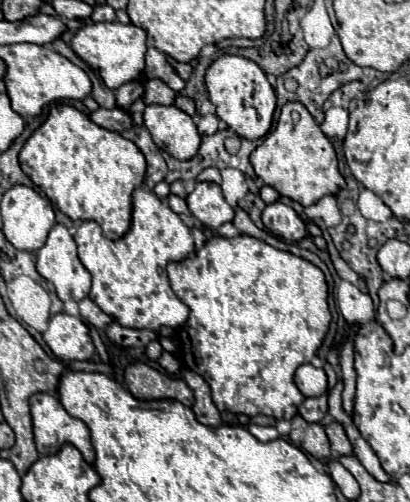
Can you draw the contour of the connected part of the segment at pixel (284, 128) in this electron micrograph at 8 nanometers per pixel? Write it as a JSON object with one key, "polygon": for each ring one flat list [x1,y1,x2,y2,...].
{"polygon":[[301,103,283,105,275,131,271,131,253,151,251,165,265,185,277,189,283,197,289,197,303,207,317,203,325,195,337,195,345,187,331,141,323,135,317,121]]}

